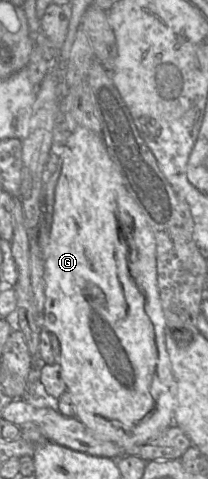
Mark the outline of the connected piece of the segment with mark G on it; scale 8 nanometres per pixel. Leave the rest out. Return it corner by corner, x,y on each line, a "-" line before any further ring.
86,128
71,132
59,151
61,172
55,189
53,219
44,265
44,310
41,326
58,337
61,345
60,365
63,379
75,406
76,418
103,440
121,447
132,447
141,441
157,436
174,422
177,382
166,350
166,321
161,304
157,278
156,241
147,220
127,191
123,179
111,160
101,134

